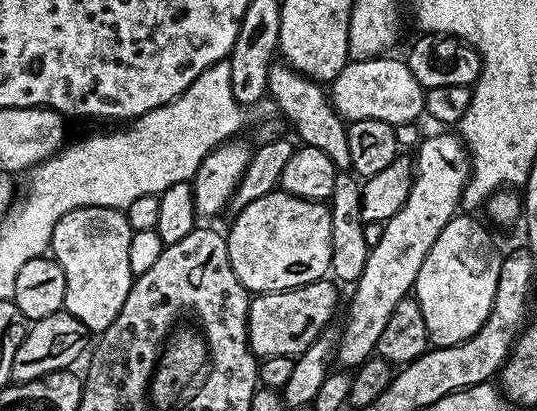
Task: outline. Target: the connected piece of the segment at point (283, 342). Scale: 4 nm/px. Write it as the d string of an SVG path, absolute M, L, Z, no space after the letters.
M319 280L291 290L251 297L250 308L246 311L246 342L250 353L258 360L278 358L282 354L303 354L311 343L323 337L325 330L322 329L329 324L338 306L337 288L333 281Z

